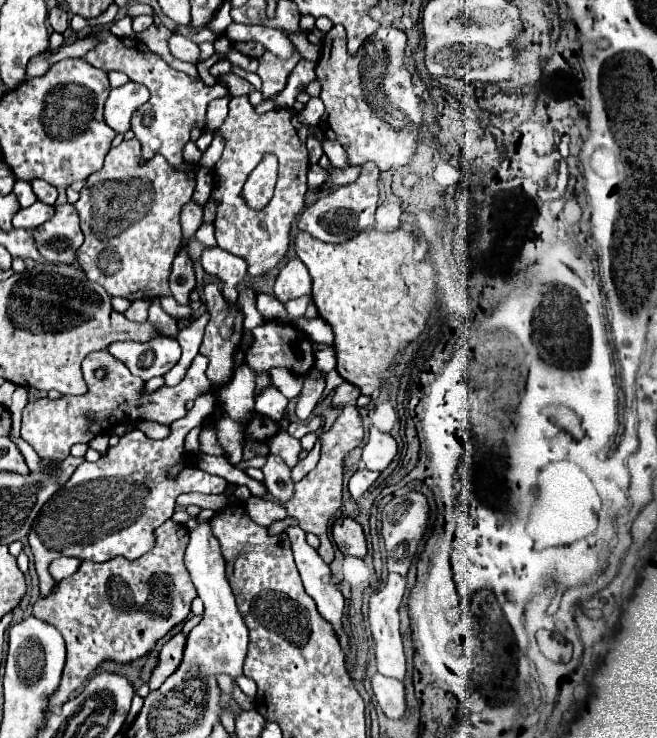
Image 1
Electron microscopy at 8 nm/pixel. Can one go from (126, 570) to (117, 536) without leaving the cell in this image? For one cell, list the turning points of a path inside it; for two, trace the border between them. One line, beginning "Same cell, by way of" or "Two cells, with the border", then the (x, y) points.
Two cells, with the border (82, 560), (96, 560), (98, 563), (105, 563), (119, 556), (129, 560), (139, 559), (154, 548), (155, 530), (164, 521), (172, 518)

